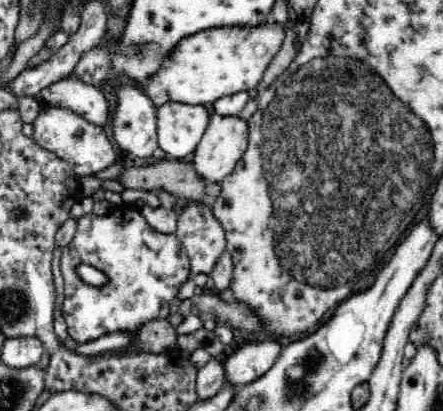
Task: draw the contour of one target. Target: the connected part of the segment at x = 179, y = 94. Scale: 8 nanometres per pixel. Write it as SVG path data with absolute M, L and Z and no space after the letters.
M270 19L270 22L262 22L262 26L216 26L192 38L184 38L160 72L150 76L144 89L148 100L157 110L168 102L203 105L222 96L256 89L282 48L285 27L286 24Z

